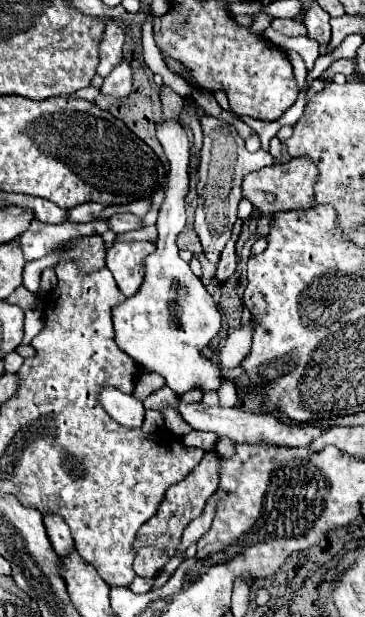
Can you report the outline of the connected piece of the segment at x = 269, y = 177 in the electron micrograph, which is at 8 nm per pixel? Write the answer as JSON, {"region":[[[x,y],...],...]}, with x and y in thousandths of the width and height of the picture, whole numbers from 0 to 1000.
{"region":[[[833,254],[795,258],[784,267],[740,267],[701,280],[679,280],[663,293],[663,319],[679,323],[718,348],[800,342],[800,339],[844,339],[860,329],[860,293],[866,293],[866,267]]]}

